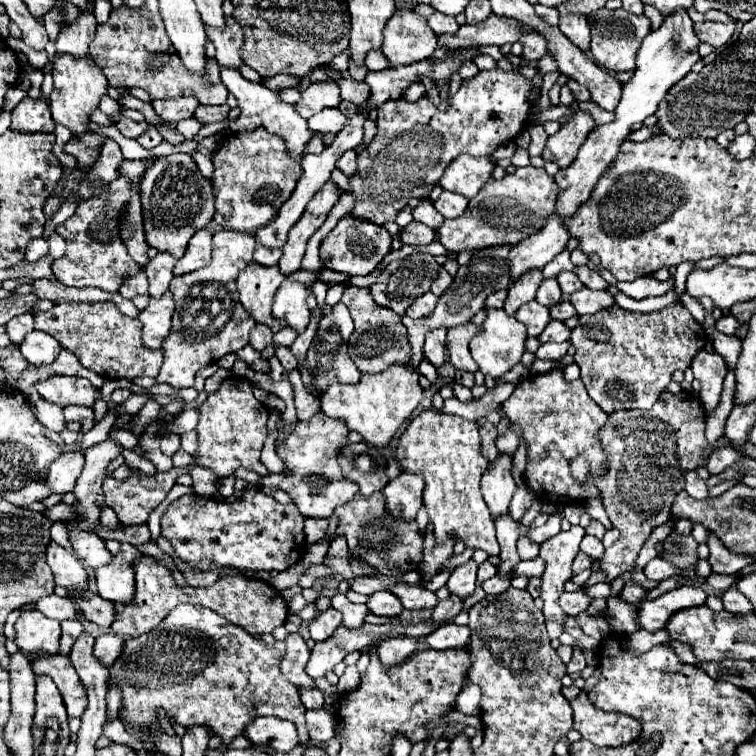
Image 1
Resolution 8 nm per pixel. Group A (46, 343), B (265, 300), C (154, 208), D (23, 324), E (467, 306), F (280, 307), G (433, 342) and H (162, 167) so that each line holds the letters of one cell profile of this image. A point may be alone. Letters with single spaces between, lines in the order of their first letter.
A
B
C H
D
E
F
G

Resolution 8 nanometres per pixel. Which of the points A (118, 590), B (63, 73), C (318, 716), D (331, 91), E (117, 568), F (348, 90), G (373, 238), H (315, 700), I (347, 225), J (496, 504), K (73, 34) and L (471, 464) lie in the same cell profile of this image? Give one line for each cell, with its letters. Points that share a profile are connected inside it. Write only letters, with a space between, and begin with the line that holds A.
A E
B
C
D
F
G I
H
J
K
L

